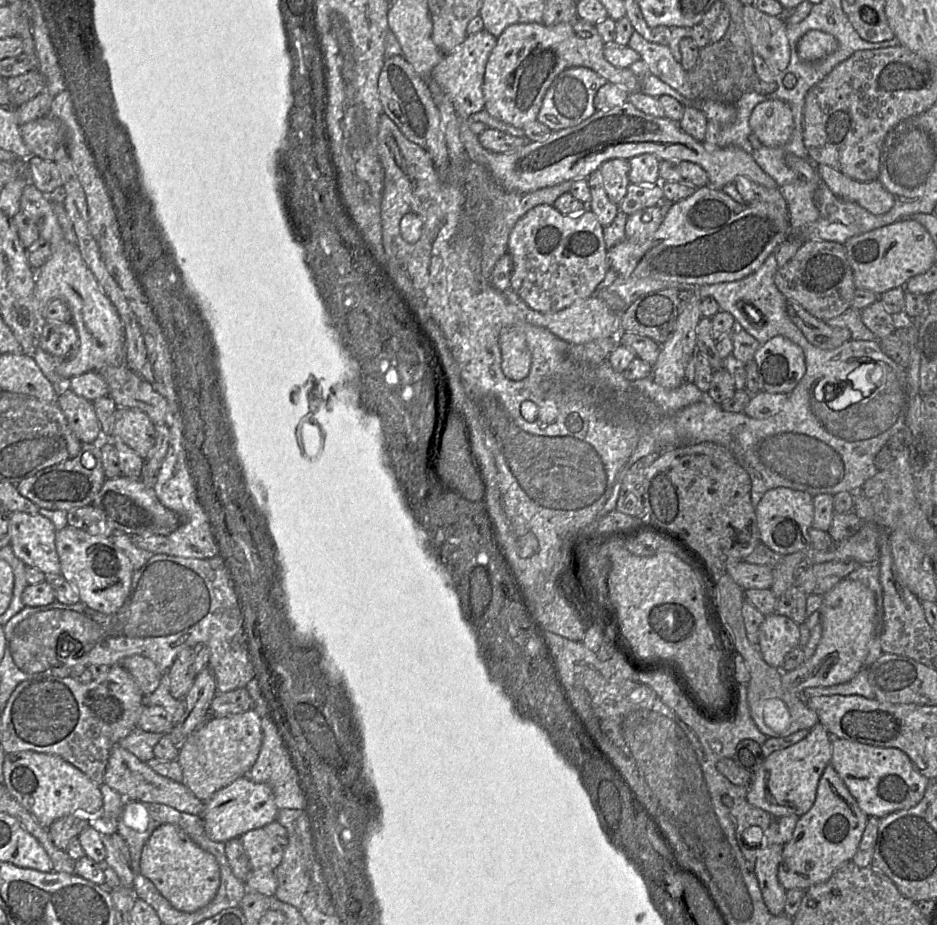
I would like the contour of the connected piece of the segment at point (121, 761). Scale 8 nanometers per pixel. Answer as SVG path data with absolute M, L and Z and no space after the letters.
M116 745L110 752L104 771L103 783L120 794L126 801L159 803L175 808L180 812L201 816L204 802L199 800L182 782L175 782L159 775L128 750Z

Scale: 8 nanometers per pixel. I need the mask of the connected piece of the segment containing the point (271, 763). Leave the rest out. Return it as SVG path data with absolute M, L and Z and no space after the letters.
M255 678L249 681L246 690L252 701L252 709L260 717L262 728L260 752L256 762L246 773L246 777L252 782L267 784L272 790L274 801L278 809L303 809L304 798L298 774L291 762L291 758L281 737L267 715L266 704Z

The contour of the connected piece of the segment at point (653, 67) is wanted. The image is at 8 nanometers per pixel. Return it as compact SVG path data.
M672 27L669 45L652 43L634 31L628 47L639 53L652 75L656 76L683 97L694 100L694 95L687 80L687 71L681 66L679 42L691 37L692 28Z

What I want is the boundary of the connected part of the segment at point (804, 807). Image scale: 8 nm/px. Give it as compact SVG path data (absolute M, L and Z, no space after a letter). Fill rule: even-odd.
M817 723L802 740L765 757L760 768L751 774L748 803L767 811L774 819L804 815L812 807L821 775L831 762L832 738L828 730Z

